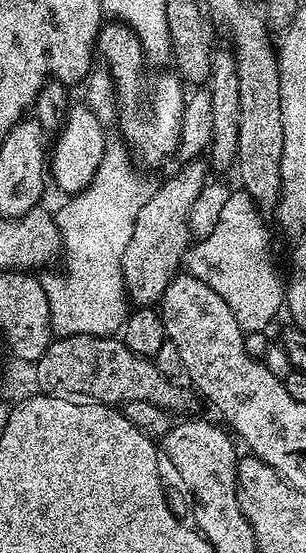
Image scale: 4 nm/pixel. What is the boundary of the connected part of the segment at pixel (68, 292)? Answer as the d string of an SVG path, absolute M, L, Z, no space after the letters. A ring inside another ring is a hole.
M107 144L92 183L88 183L84 191L73 194L67 200L70 202L56 213L64 261L66 257L66 277L41 278L48 295L50 327L55 338L72 335L108 337L112 333L110 288L122 285L124 249L128 247L136 215L144 203L148 203L152 192L152 185L134 170L135 162L127 146L117 144Z

